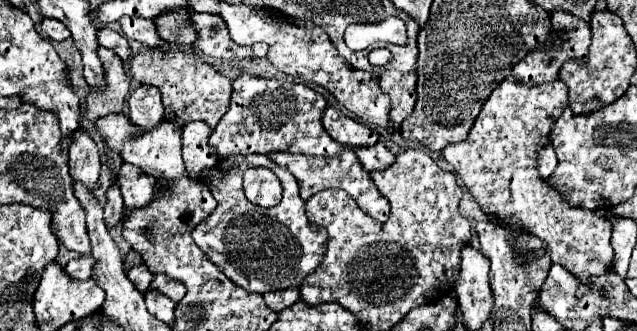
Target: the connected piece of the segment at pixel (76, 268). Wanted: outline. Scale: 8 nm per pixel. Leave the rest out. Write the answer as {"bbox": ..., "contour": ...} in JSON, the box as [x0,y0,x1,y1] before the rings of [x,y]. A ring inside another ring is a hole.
{"bbox":[65,256,93,280],"contour":[[[79,256],[65,266],[65,274],[71,276],[73,280],[89,280],[91,268],[93,268],[93,256]]]}

